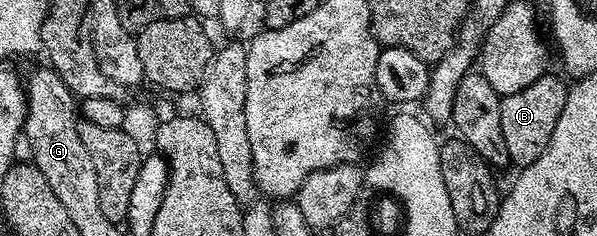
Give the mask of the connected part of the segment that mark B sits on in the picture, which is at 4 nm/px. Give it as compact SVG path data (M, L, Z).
M548 74L537 78L533 86L525 86L525 90L517 90L517 94L509 94L501 99L501 131L505 138L505 146L509 149L511 164L516 169L527 168L549 146L549 138L553 138L553 130L557 126L557 118L561 118L561 110L565 110L568 81Z

